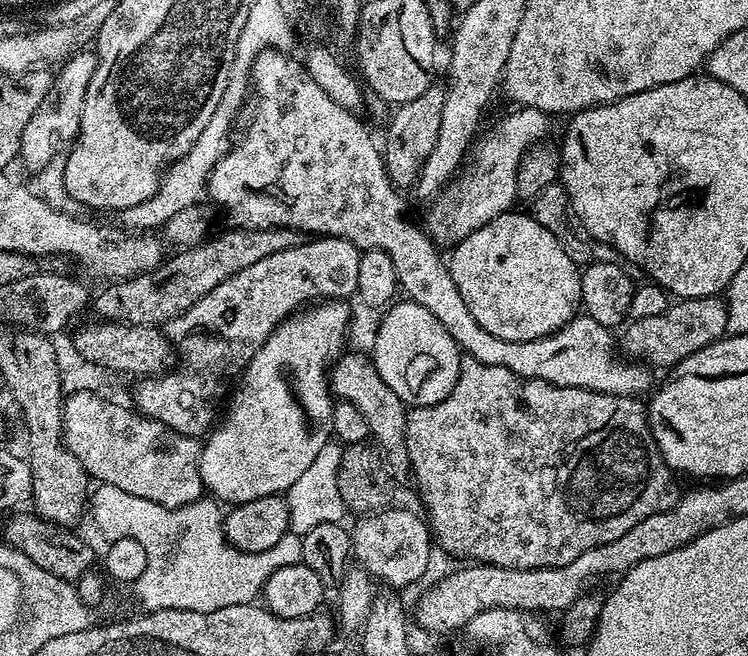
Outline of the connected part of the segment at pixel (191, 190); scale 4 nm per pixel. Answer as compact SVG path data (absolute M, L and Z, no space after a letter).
M229 86L224 91L224 96L220 99L220 105L214 110L210 122L206 122L206 130L202 130L202 134L198 134L198 138L192 143L188 153L163 173L160 189L151 198L133 208L125 208L119 213L119 227L125 230L152 230L155 229L155 224L157 226L163 225L175 212L195 205L199 201L196 199L205 193L208 175L212 173L212 167L229 150L230 139L228 140L228 135L232 132L232 119L235 118L236 111L239 108L241 111L245 96L245 89L243 92L236 86Z

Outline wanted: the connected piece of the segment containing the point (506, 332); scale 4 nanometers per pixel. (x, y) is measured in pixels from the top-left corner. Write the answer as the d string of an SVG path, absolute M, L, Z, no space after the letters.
M516 211L504 212L474 230L474 234L470 234L451 249L452 260L450 256L447 261L450 274L454 278L454 286L458 286L462 302L466 302L466 310L474 314L474 322L478 322L482 330L490 330L490 334L510 342L551 336L577 315L580 304L581 269L571 260L568 250L532 215L524 213L523 216Z

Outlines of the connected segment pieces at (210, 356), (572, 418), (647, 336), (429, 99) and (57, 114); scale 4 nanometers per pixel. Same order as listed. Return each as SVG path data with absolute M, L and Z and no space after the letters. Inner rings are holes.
M337 236L309 240L312 240L309 244L298 242L290 250L270 254L270 258L254 262L254 266L246 266L246 270L238 270L238 274L226 278L226 282L218 282L218 286L214 286L210 294L198 298L198 302L190 306L190 310L178 314L163 325L162 331L174 349L175 359L176 356L180 359L180 365L137 383L140 385L136 388L135 411L151 420L162 422L169 430L183 436L203 437L213 427L212 419L216 416L216 403L220 400L224 383L231 376L239 377L243 373L276 327L313 302L343 301L348 298L344 296L351 297L358 286L358 258L361 249Z
M465 355L460 361L460 377L454 390L450 390L450 394L434 406L412 408L408 412L408 466L410 476L416 479L416 488L424 503L423 515L433 541L456 556L469 556L467 559L472 562L497 564L503 568L561 568L574 562L578 554L586 554L586 550L594 546L602 546L606 542L614 542L614 538L622 538L622 534L626 534L630 526L638 526L642 518L650 518L650 514L673 508L678 499L677 477L654 442L645 409L641 405L639 408L636 403L630 396L591 392L585 388L563 388L544 380L525 380L502 366L490 366L486 362L478 362L478 358Z
M719 295L684 298L679 302L673 303L668 311L662 313L661 316L633 319L624 330L624 337L621 340L619 337L618 344L622 349L623 355L629 361L643 362L648 366L661 364L665 370L668 370L677 364L681 364L690 354L702 350L706 345L712 344L728 332L728 306Z
M433 86L418 98L399 105L388 124L388 141L382 144L384 168L388 177L397 189L411 189L416 184L420 170L427 156L435 148L439 126L442 123L442 108L446 103L446 92L443 87Z
M85 50L75 53L57 69L59 72L55 73L49 92L34 110L34 114L30 114L30 122L26 122L26 130L22 130L18 160L19 163L22 162L29 168L29 173L35 174L43 170L79 136L82 106L86 102L86 90L89 88L90 78L93 77L96 68L95 51ZM60 151L62 152L59 153Z

